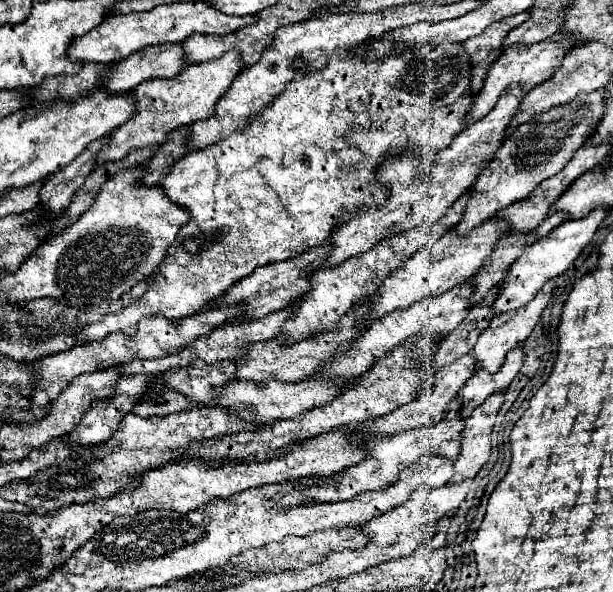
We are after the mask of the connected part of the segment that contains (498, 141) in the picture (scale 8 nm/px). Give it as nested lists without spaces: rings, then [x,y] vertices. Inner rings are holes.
[[[516,84],[508,86],[508,90],[504,90],[504,94],[500,96],[498,104],[490,114],[486,114],[482,120],[468,126],[468,130],[460,132],[454,138],[452,146],[440,152],[438,162],[430,172],[428,184],[420,184],[414,180],[414,170],[418,168],[418,162],[414,162],[412,158],[398,158],[398,160],[384,162],[378,172],[378,180],[390,188],[388,204],[384,204],[382,208],[364,210],[344,226],[338,226],[330,238],[330,244],[334,246],[334,250],[330,252],[324,266],[336,266],[344,262],[344,258],[350,258],[352,254],[370,250],[376,242],[380,242],[380,238],[384,238],[384,234],[410,230],[422,222],[436,224],[452,206],[452,202],[456,202],[456,198],[462,196],[472,186],[472,182],[476,180],[476,174],[480,174],[480,166],[484,166],[484,162],[488,162],[488,158],[492,158],[492,154],[496,154],[496,150],[504,144],[506,140],[504,130],[512,124],[512,114],[520,110],[520,98],[524,98],[524,94],[526,92],[520,90],[520,86]]]

